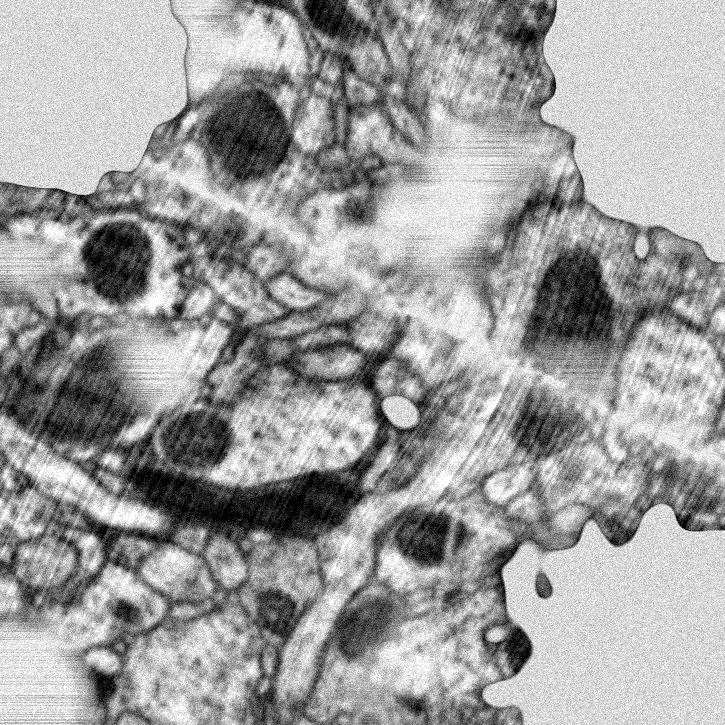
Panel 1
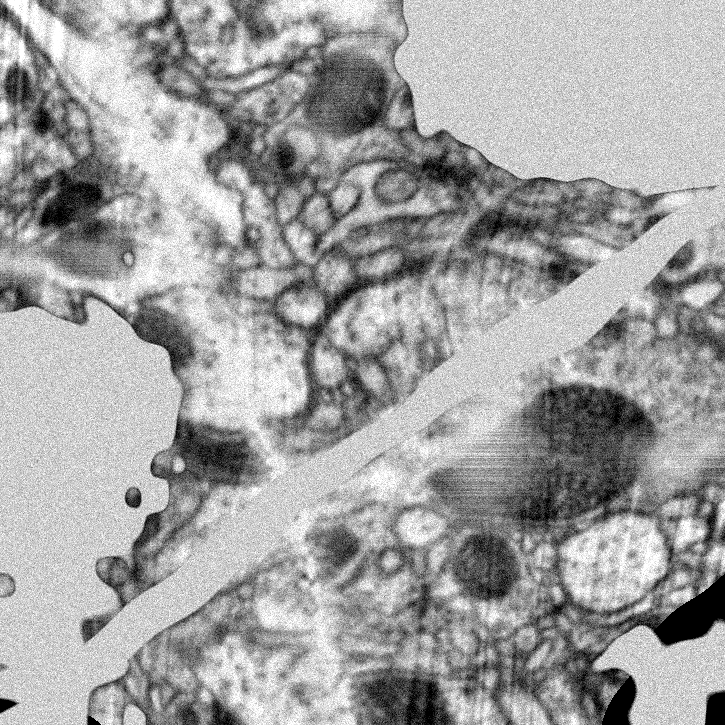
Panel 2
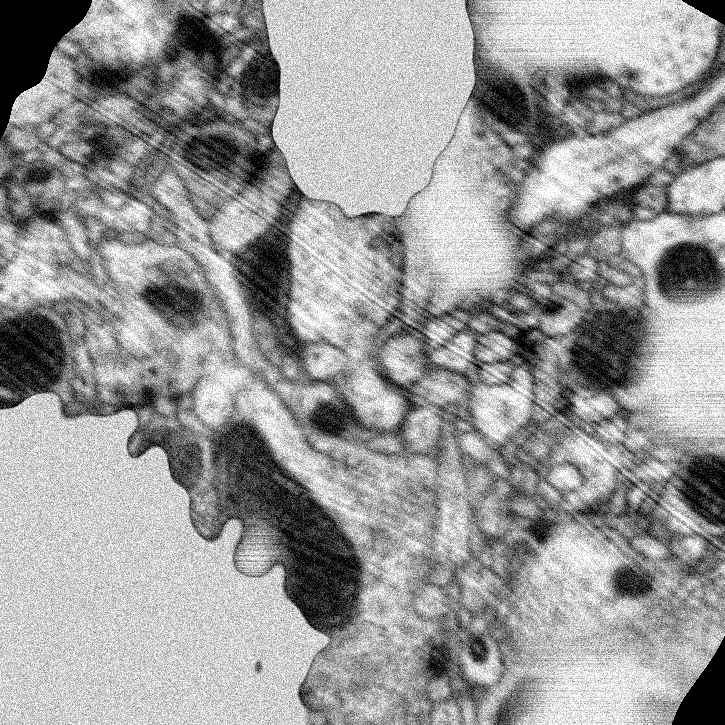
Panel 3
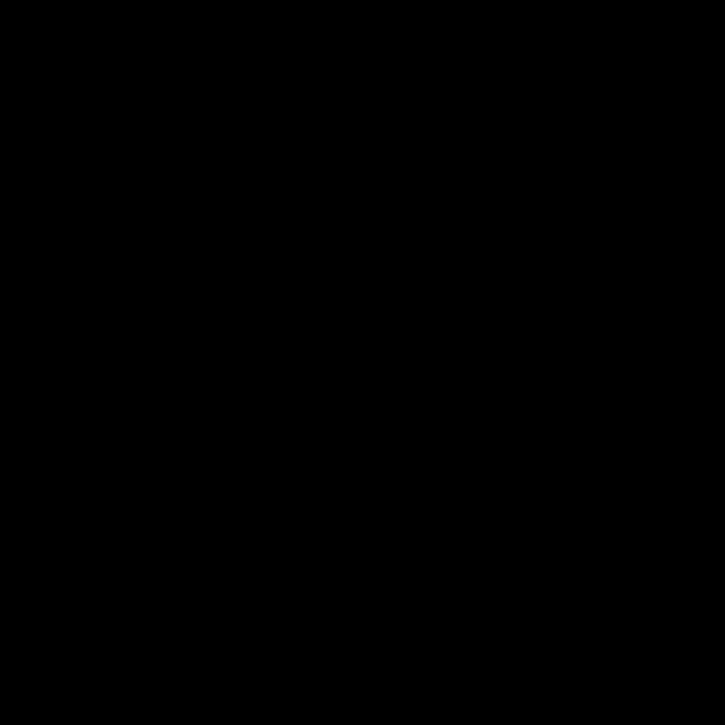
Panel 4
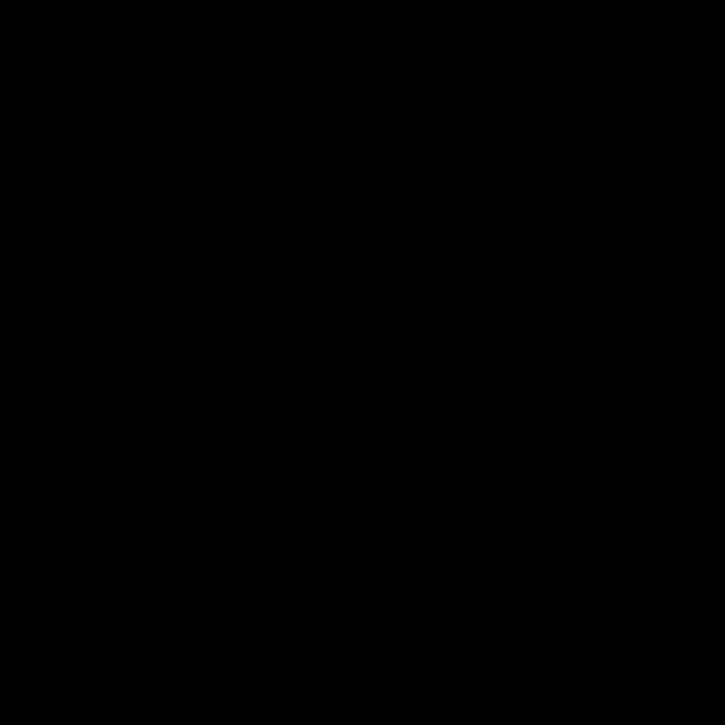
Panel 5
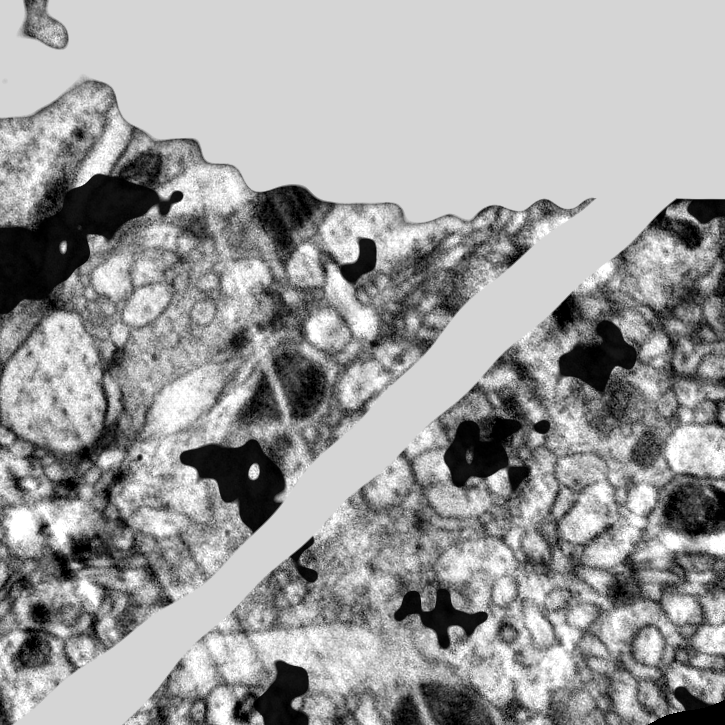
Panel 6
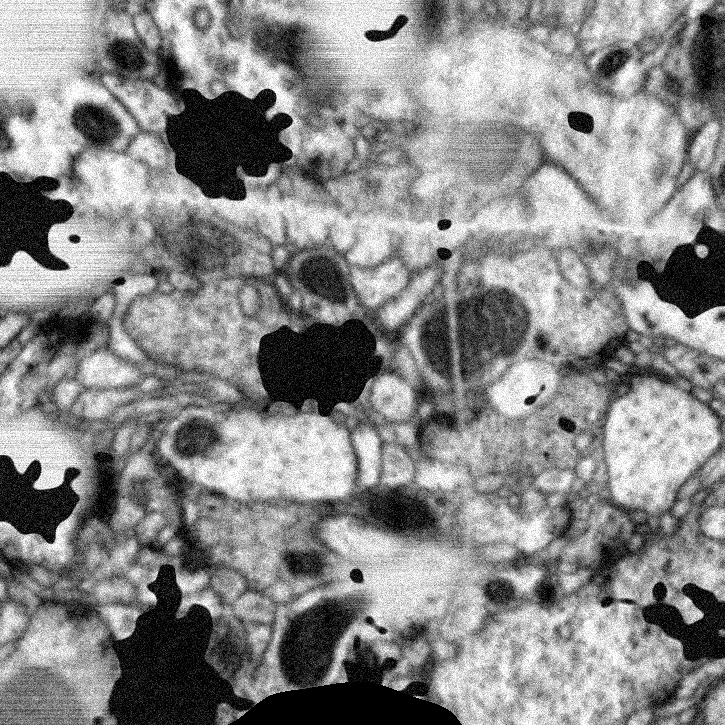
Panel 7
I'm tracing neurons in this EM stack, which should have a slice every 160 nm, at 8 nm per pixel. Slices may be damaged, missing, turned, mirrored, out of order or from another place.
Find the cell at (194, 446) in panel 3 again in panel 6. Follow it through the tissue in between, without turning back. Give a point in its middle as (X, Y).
(143, 304)

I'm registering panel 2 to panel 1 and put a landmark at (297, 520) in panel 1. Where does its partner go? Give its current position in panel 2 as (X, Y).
(204, 461)

